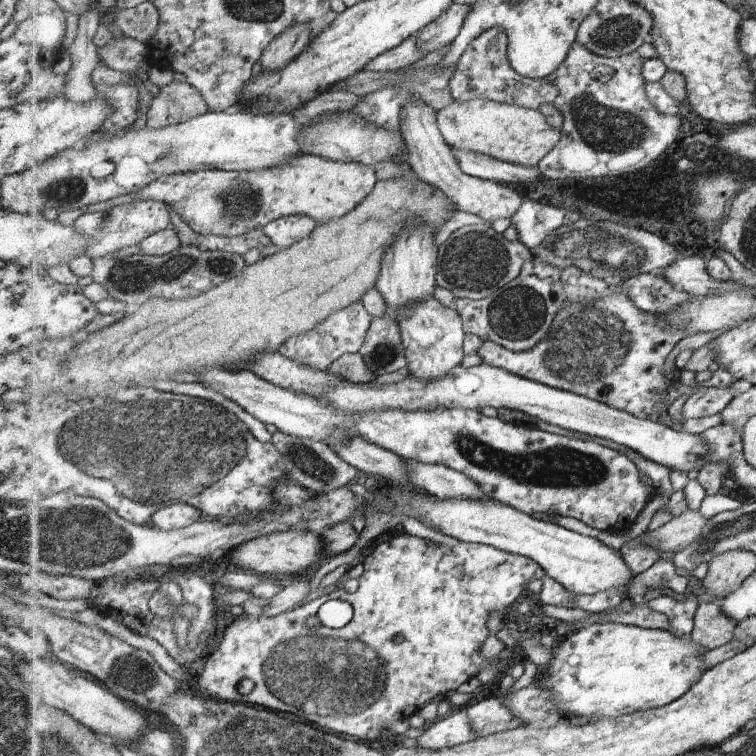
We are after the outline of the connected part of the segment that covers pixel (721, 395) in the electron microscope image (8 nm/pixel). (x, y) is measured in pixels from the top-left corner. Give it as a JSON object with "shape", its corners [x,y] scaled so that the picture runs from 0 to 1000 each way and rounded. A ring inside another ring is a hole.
{"shape":[[[938,512],[929,513],[914,522],[903,538],[902,546],[906,553],[935,553],[943,548],[952,548],[972,529],[970,513]]]}

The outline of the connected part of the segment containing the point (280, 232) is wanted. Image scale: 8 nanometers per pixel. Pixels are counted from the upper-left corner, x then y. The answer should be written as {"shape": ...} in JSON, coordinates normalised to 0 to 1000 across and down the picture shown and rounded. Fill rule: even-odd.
{"shape":[[[393,283],[368,288],[347,304],[364,325],[378,329],[411,312],[422,298],[414,286]]]}

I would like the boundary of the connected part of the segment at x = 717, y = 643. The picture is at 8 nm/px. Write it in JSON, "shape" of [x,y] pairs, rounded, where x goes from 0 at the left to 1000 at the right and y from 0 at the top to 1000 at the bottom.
{"shape":[[[947,796],[922,798],[918,831],[913,841],[922,852],[933,854],[934,860],[955,856],[972,845],[972,831],[978,824],[959,815],[954,800]]]}

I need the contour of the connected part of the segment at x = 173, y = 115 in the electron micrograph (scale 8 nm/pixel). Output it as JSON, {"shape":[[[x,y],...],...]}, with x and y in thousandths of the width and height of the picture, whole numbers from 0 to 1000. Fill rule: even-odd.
{"shape":[[[228,107],[201,131],[194,148],[197,169],[218,169],[278,147],[271,127],[250,110]]]}

